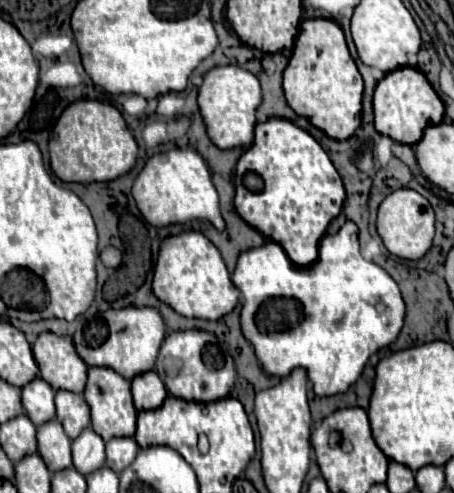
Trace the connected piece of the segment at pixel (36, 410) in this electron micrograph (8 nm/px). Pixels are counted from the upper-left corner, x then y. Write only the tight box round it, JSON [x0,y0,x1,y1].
[22,378,56,426]

